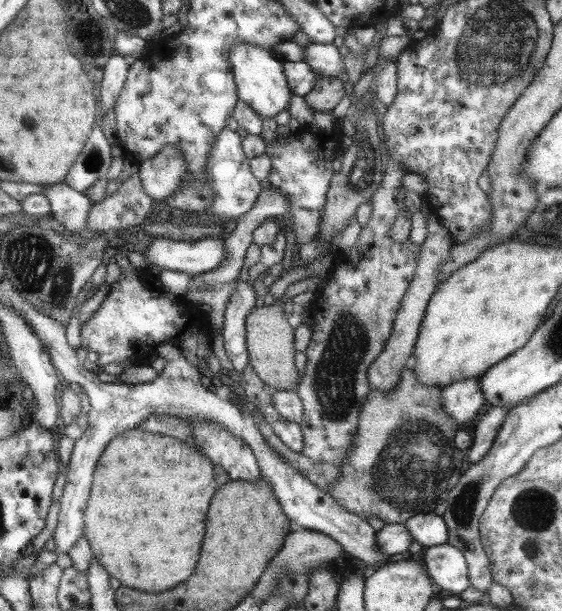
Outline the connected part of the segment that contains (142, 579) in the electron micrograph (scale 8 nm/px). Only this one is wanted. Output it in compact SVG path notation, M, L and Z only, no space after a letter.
M141 429L120 432L109 441L109 444L106 444L105 450L97 460L92 474L90 494L83 511L82 534L90 546L92 557L96 559L109 576L119 580L121 586L129 586L129 588L137 588L137 590L145 590L145 592L167 590L167 588L183 582L187 576L191 576L191 572L195 568L195 562L199 558L199 546L201 546L201 538L203 538L203 530L205 530L203 528L205 512L207 512L209 500L213 498L213 492L217 488L215 478L213 478L213 465L209 462L209 458L203 453L199 454L190 443L169 435L160 435Z

